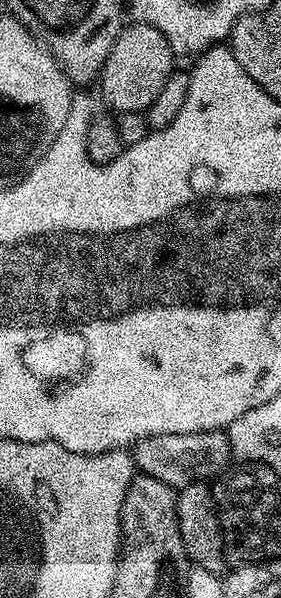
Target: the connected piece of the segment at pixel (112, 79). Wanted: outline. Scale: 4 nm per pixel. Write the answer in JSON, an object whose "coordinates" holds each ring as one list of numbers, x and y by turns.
{"coordinates":[[141,20,137,26,128,24,120,31,114,48,110,48,110,56,106,56,106,64,100,70,98,87,104,93,105,100,113,106,113,111,138,114,154,104,154,96,162,92,162,84,166,84,173,72,174,55,164,31]]}

